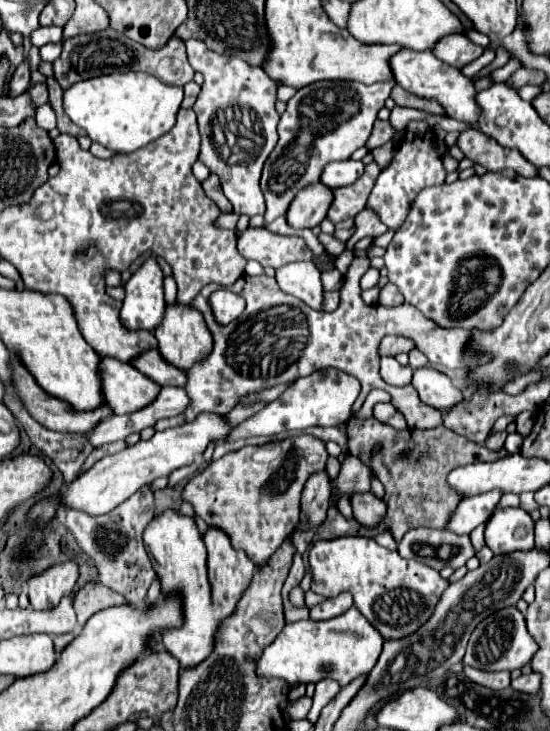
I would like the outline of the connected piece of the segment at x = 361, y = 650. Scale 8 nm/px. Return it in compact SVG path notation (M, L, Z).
M353 606L345 614L315 622L315 620L299 620L293 624L285 624L279 636L263 650L259 658L257 672L259 676L275 676L283 678L289 684L297 682L319 682L323 678L337 680L341 686L347 686L351 680L359 676L367 676L379 658L383 648L383 636L367 624L367 618Z

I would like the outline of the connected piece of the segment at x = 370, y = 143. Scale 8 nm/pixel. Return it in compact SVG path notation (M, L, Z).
M375 120L375 126L373 126L373 132L367 140L367 148L373 150L377 146L383 146L385 142L401 142L405 136L405 132L399 132L391 126L389 120Z

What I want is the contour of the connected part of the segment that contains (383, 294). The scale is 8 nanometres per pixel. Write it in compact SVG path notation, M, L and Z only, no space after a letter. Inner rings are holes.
M385 284L379 292L379 302L383 306L399 306L403 304L403 294L399 292L399 288L395 288L395 284Z

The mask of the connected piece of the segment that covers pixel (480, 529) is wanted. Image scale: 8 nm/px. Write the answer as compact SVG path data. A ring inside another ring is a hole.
M481 524L477 528L475 528L471 533L470 533L470 539L473 544L473 547L475 549L475 553L480 551L485 545L485 540L484 540L484 530L485 530L486 524Z

